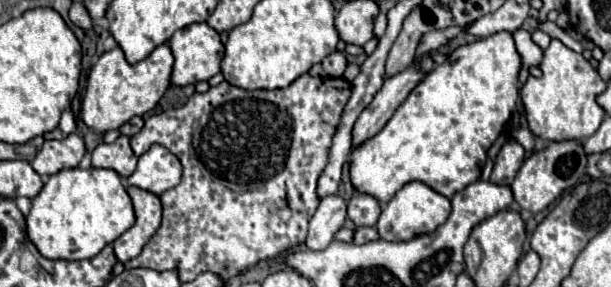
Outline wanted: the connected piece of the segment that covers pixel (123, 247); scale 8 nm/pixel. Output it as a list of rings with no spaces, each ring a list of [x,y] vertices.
[[[128,187],[128,195],[134,203],[136,223],[114,241],[114,253],[122,263],[140,255],[142,247],[156,233],[162,219],[162,205],[158,195],[152,195],[150,191],[138,187]]]

